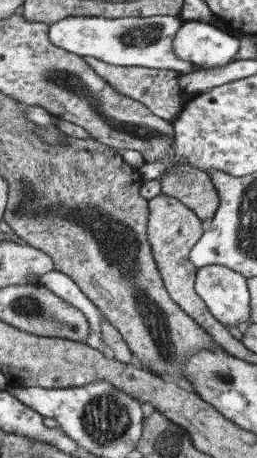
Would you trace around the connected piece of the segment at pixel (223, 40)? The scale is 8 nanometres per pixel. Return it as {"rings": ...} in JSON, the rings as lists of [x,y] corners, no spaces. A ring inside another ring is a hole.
{"rings":[[[183,21],[171,42],[177,59],[203,70],[235,60],[240,44],[239,39],[200,21]]]}

